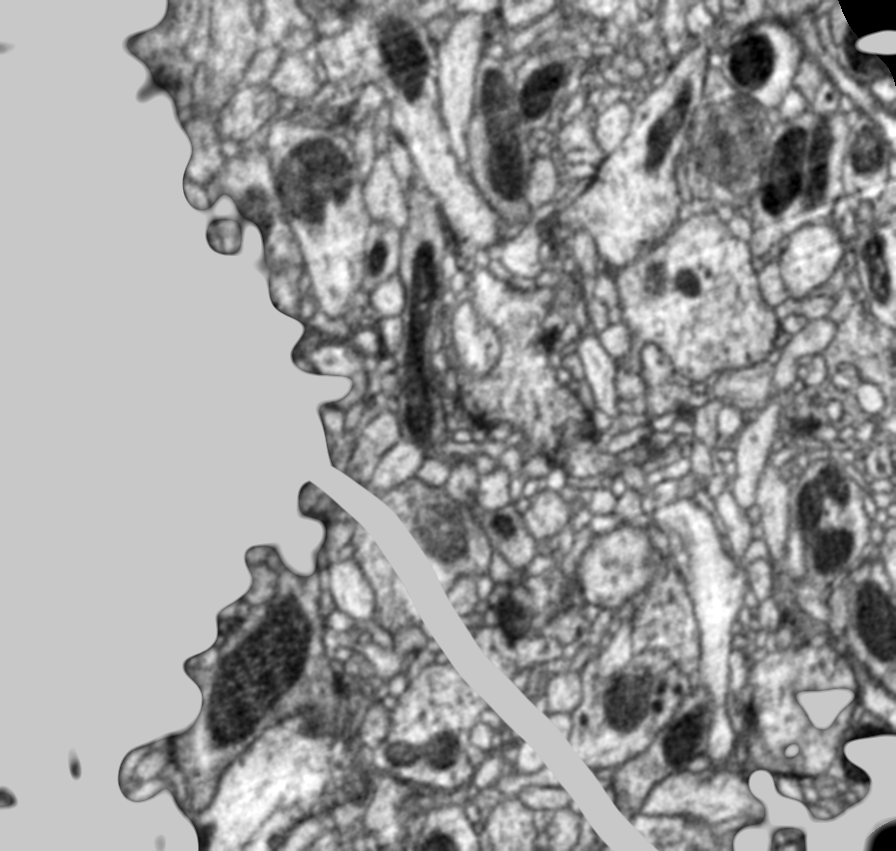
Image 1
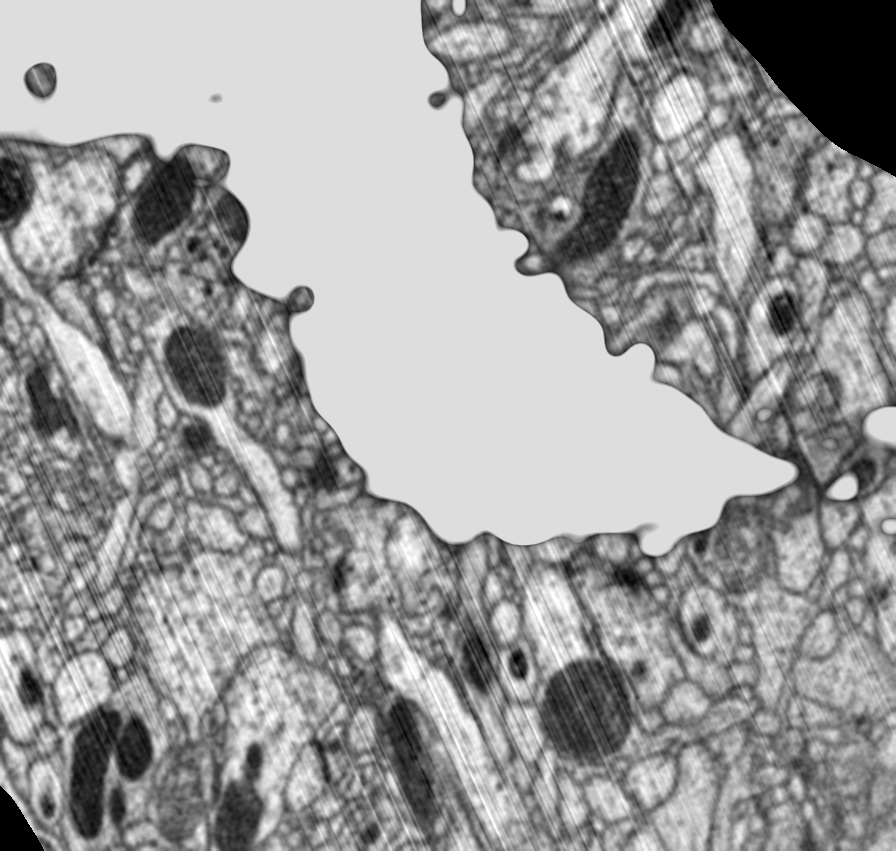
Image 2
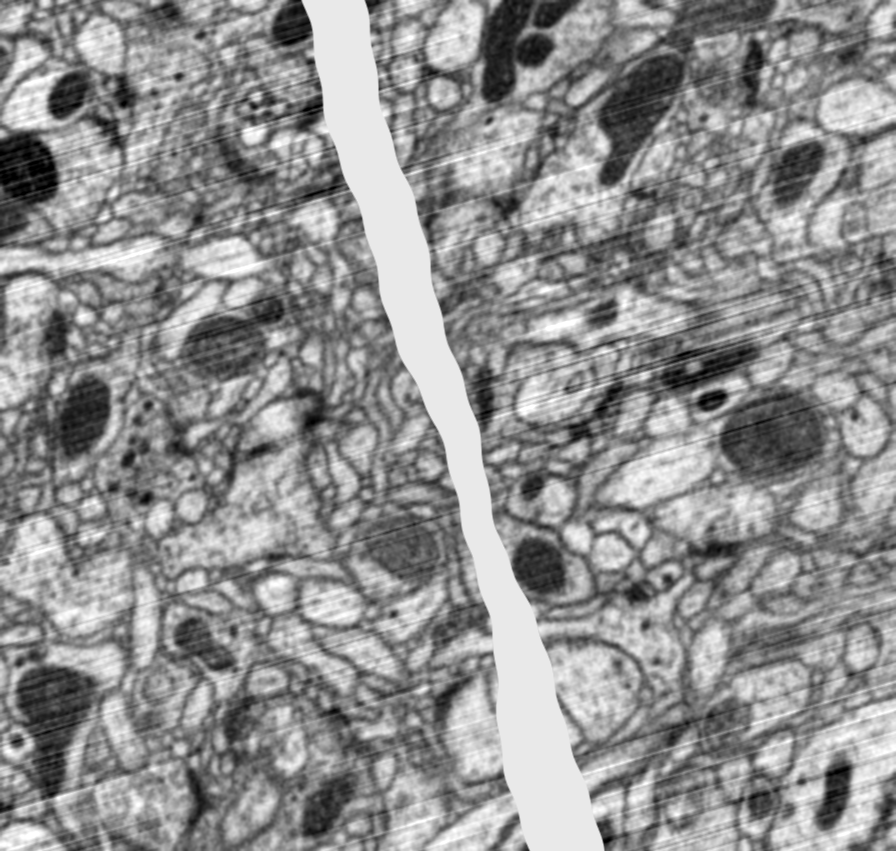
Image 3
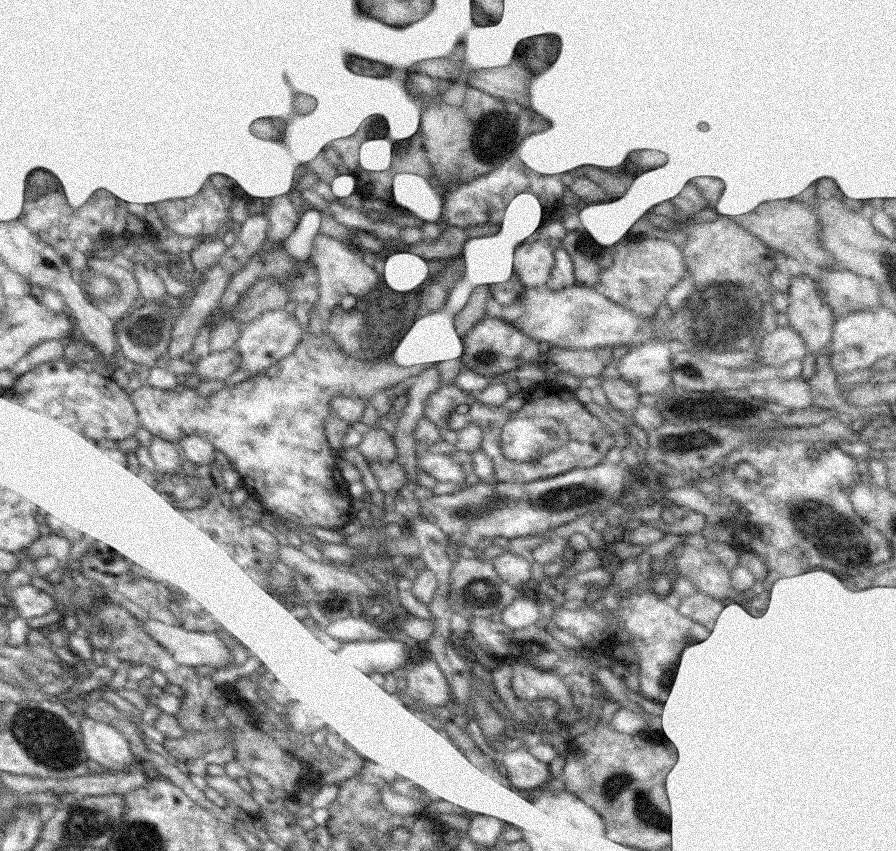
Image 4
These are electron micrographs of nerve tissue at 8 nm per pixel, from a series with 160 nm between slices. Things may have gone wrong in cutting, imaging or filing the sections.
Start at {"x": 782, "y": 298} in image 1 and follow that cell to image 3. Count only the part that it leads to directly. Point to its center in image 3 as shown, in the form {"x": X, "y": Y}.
{"x": 441, "y": 92}

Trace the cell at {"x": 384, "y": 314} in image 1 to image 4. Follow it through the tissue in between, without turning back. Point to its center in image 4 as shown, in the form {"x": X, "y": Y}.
{"x": 646, "y": 367}

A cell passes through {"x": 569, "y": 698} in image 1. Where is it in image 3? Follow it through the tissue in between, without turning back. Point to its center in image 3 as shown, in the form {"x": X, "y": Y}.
{"x": 189, "y": 507}

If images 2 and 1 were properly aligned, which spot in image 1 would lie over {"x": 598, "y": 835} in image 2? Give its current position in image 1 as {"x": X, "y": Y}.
{"x": 317, "y": 51}

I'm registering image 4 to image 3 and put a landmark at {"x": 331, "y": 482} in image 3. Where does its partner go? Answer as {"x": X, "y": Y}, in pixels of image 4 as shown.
{"x": 324, "y": 437}

